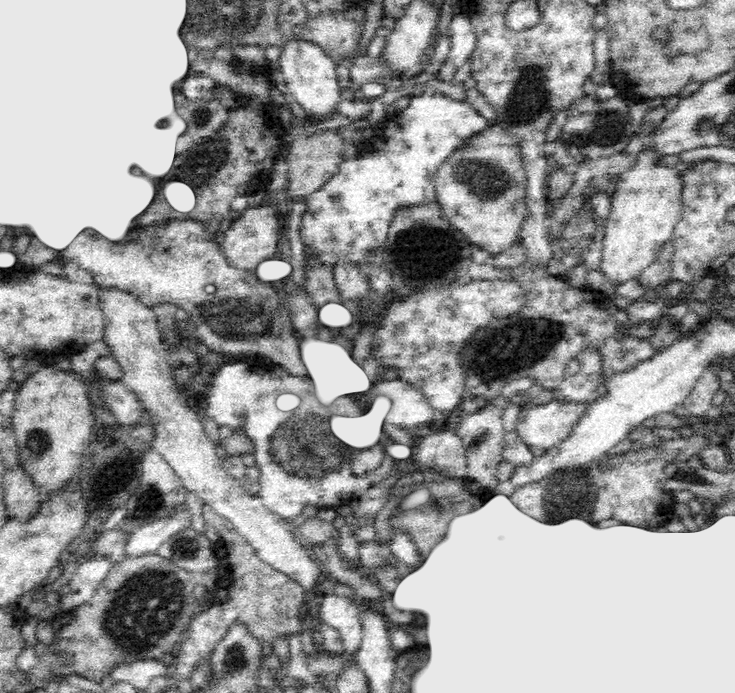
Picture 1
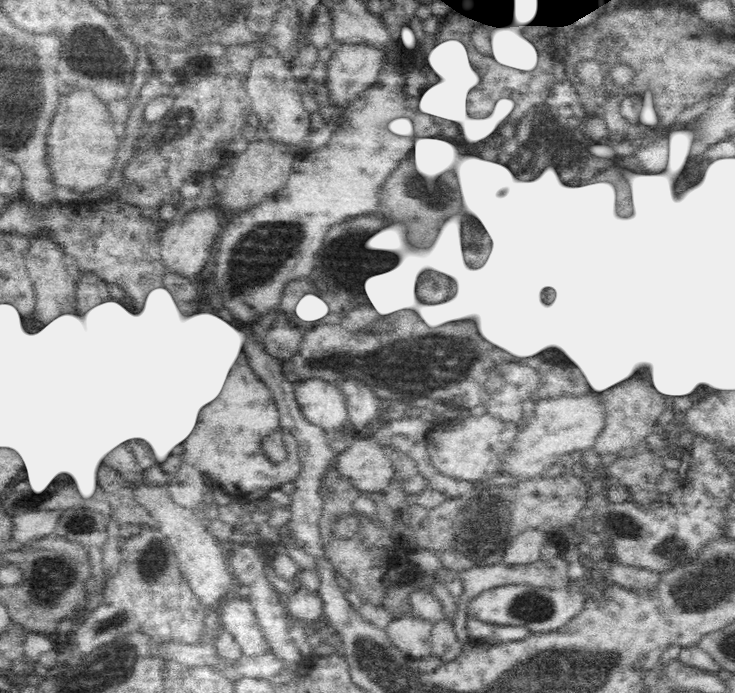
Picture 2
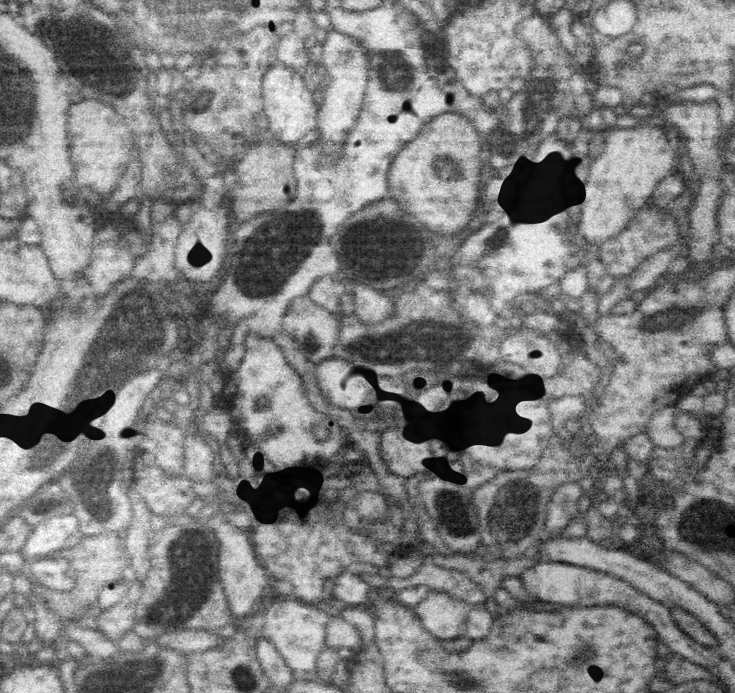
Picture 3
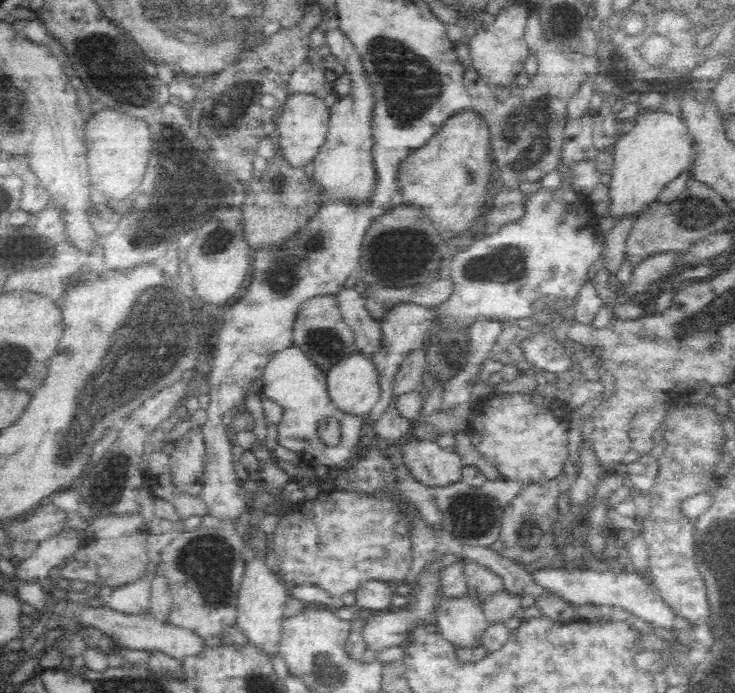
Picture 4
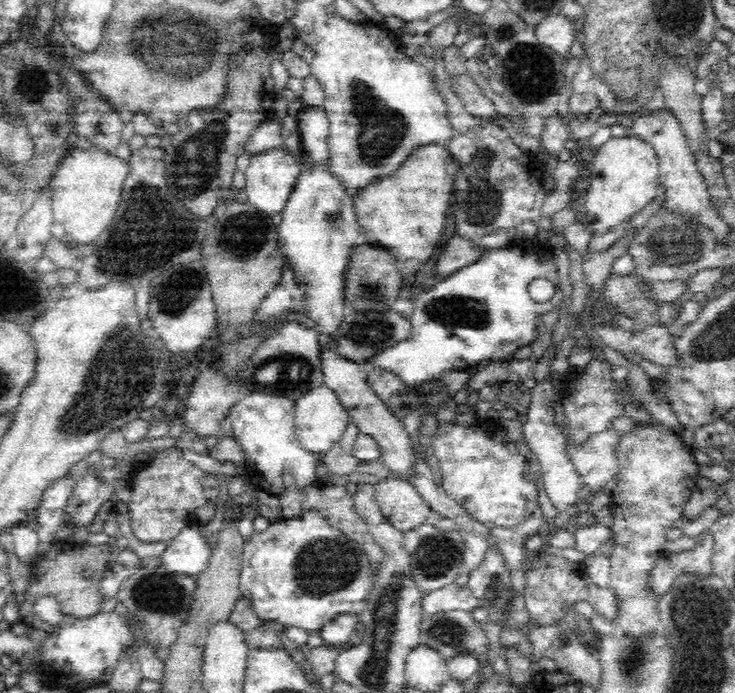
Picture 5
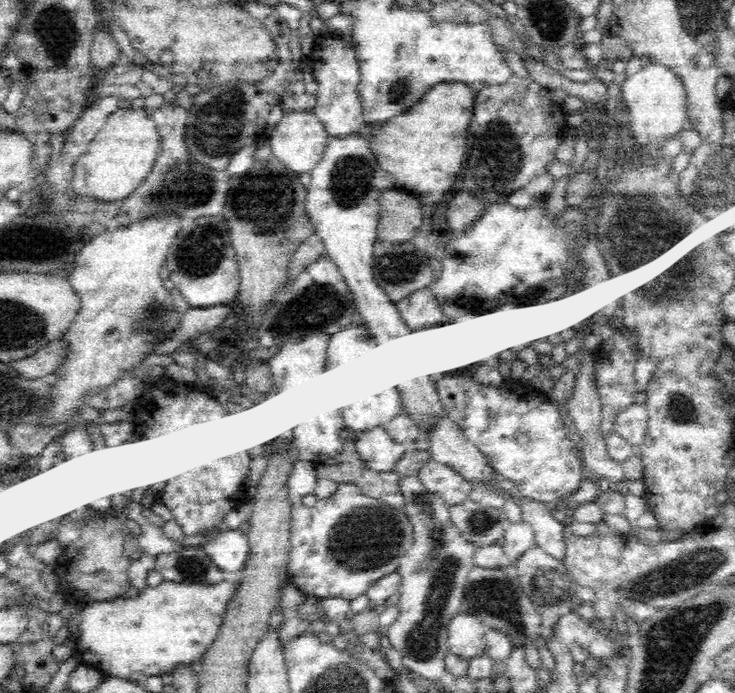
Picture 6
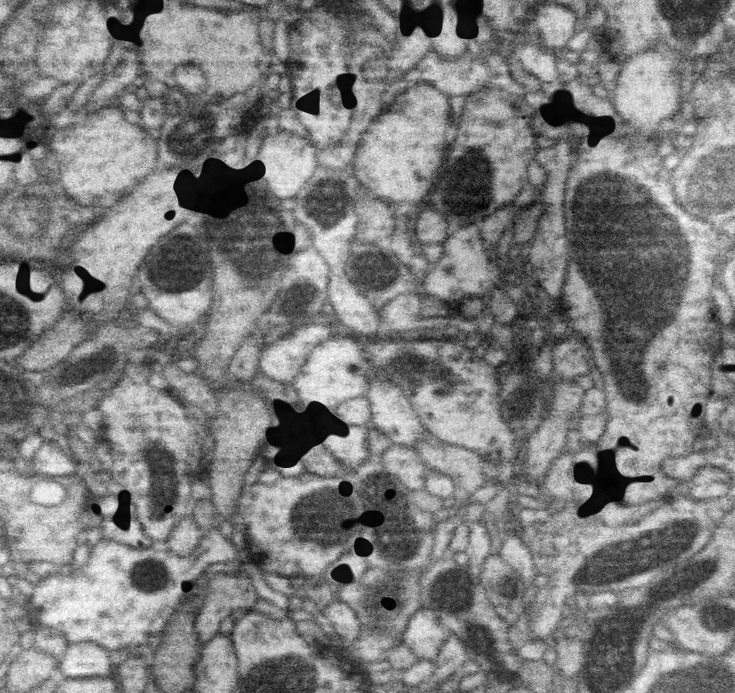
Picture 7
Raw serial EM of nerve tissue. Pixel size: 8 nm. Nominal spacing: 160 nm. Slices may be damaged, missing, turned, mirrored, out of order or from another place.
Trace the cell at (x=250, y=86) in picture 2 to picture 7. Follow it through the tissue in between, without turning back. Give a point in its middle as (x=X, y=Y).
(x=286, y=161)

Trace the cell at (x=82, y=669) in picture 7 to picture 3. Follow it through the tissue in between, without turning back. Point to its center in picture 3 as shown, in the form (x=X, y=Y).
(x=37, y=691)

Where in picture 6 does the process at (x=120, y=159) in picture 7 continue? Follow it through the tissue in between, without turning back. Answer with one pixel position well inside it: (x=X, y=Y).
(x=119, y=159)

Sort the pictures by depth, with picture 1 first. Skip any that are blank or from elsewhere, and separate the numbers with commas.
1, 2, 3, 4, 5, 6, 7

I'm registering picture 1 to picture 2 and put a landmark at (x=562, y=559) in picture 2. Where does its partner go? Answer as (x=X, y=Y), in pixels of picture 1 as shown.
(x=655, y=525)

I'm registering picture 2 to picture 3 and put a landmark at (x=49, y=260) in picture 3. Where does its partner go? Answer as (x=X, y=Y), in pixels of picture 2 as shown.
(x=30, y=259)

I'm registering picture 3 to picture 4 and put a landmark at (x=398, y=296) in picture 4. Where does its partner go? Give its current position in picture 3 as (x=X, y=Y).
(x=381, y=291)

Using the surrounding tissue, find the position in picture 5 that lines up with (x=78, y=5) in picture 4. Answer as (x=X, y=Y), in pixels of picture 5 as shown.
(x=48, y=40)

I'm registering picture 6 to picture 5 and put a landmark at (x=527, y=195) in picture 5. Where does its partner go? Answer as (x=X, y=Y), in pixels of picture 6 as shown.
(x=553, y=141)

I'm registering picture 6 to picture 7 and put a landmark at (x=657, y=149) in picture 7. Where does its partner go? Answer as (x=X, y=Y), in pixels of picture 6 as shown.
(x=677, y=136)

